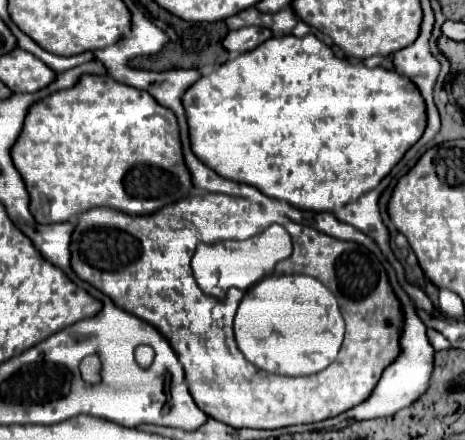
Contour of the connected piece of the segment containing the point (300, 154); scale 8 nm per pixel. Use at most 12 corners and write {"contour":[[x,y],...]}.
{"contour":[[314,34],[184,94],[192,150],[312,212],[422,138],[410,78]]}

